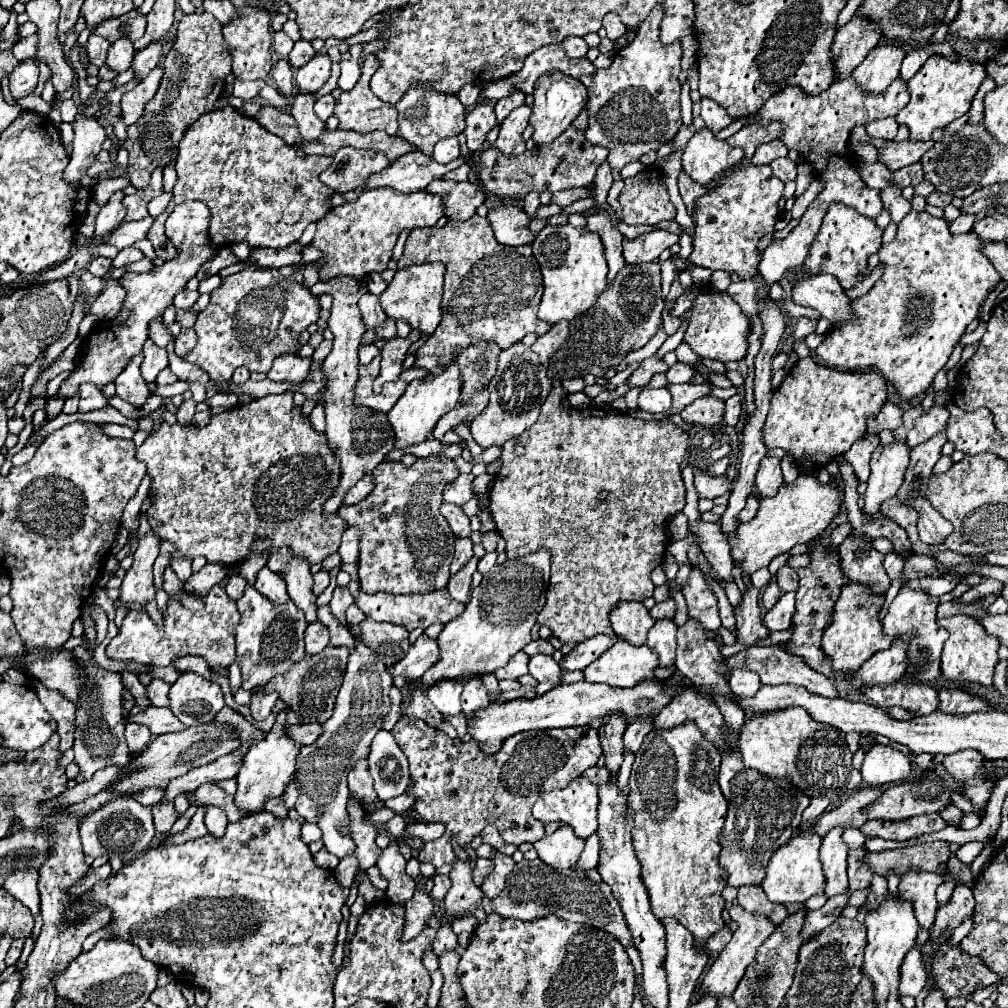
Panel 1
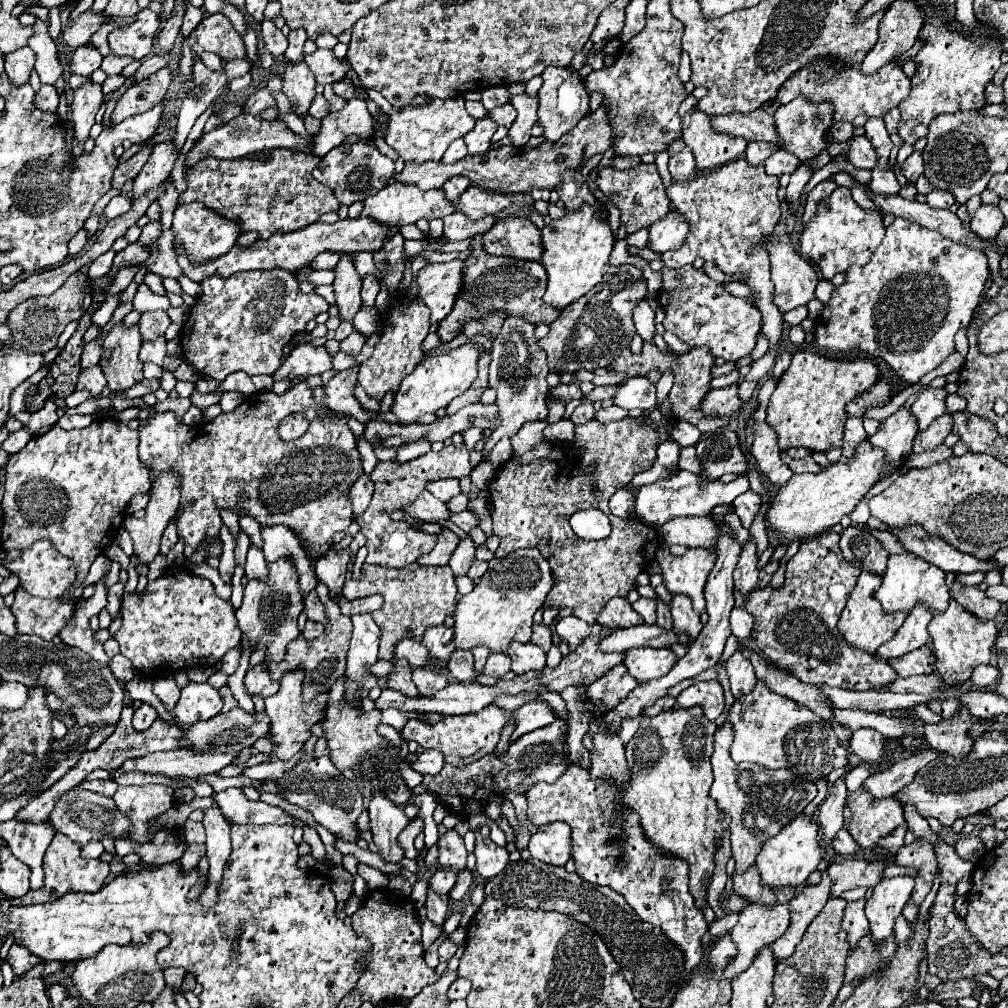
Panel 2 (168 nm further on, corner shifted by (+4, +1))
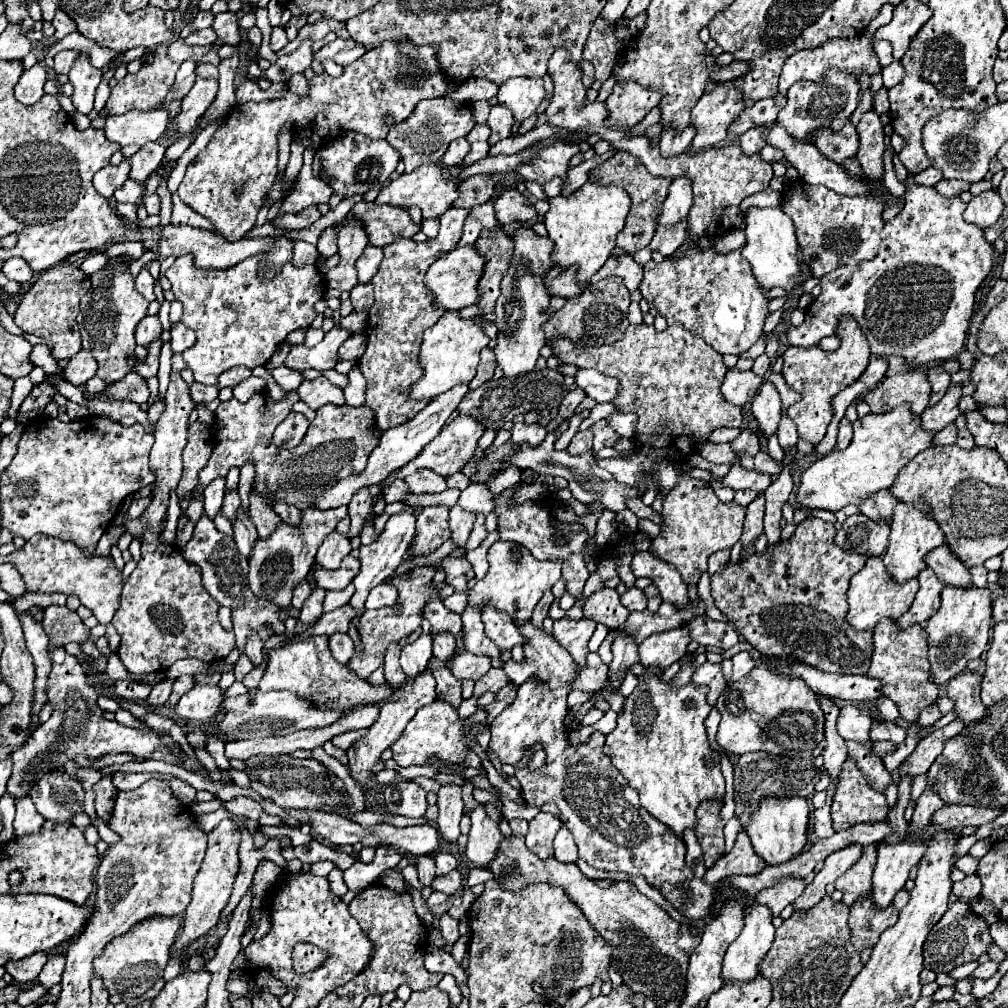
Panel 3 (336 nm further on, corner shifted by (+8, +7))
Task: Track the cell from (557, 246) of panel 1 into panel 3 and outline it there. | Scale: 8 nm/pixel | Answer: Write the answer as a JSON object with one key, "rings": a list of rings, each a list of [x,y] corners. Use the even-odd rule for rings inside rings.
{"rings":[[[586,182],[580,190],[570,196],[550,198],[550,210],[544,214],[544,224],[550,240],[554,242],[552,262],[560,270],[576,266],[576,280],[580,290],[584,290],[590,278],[604,266],[612,248],[616,246],[616,234],[622,230],[628,216],[630,196],[624,188],[598,186],[596,182]]]}

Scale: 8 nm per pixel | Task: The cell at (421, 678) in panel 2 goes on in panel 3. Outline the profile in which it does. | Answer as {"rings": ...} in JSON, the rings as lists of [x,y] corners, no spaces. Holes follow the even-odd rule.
{"rings":[[[422,634],[416,642],[402,646],[400,666],[402,666],[404,674],[410,680],[414,680],[420,672],[426,670],[430,656],[432,656],[432,636],[430,634]]]}

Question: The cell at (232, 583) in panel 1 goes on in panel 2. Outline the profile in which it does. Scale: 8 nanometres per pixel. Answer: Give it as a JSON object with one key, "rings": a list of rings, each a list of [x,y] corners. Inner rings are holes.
{"rings":[[[240,530],[240,534],[238,534],[238,544],[236,544],[236,560],[238,560],[238,564],[242,564],[242,566],[244,566],[244,554],[248,552],[248,546],[250,546],[250,538]]]}

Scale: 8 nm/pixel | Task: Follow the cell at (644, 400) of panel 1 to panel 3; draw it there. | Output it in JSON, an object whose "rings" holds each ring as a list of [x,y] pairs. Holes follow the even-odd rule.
{"rings":[[[580,370],[576,374],[576,384],[596,402],[612,402],[620,390],[620,380],[596,370]]]}

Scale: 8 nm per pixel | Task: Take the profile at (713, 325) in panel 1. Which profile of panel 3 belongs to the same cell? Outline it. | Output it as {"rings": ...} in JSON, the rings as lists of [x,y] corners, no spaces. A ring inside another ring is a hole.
{"rings":[[[692,246],[686,252],[686,256],[678,262],[672,262],[670,258],[666,258],[662,264],[648,262],[644,266],[644,280],[640,284],[640,292],[648,300],[648,304],[652,304],[658,310],[658,314],[668,320],[668,326],[682,324],[684,328],[688,328],[690,334],[704,338],[720,354],[738,356],[746,352],[762,336],[762,326],[768,316],[766,310],[768,298],[760,292],[756,278],[752,276],[752,268],[748,260],[740,256],[740,250],[722,256],[710,248],[698,250],[696,246]]]}

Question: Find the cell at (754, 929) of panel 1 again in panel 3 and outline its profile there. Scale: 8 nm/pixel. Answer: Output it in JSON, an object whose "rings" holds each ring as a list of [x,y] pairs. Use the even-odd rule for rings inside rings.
{"rings":[[[784,878],[776,886],[762,890],[754,896],[754,904],[764,904],[770,908],[772,916],[780,916],[780,912],[792,904],[804,890],[804,880],[798,878]]]}

